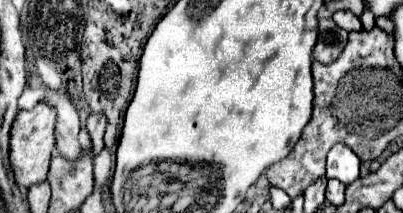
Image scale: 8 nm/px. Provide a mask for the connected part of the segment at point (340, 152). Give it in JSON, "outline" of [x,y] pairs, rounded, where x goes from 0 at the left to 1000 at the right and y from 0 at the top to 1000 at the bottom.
{"outline":[[[836,676],[811,732],[811,836],[831,836],[851,864],[871,864],[891,836],[896,751],[861,685]]]}

